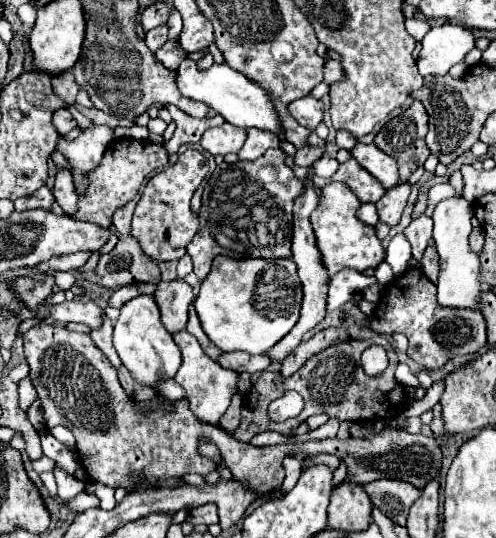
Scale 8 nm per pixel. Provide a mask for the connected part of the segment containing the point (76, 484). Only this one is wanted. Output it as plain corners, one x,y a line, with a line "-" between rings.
56,467
56,471
54,471
54,475
56,475
56,483
58,483
58,495
60,495
62,499
66,499
66,501
74,499
78,493
86,491
86,487
88,487
88,483
82,483
80,479
70,477
68,473
64,473
64,471
58,469
58,467

